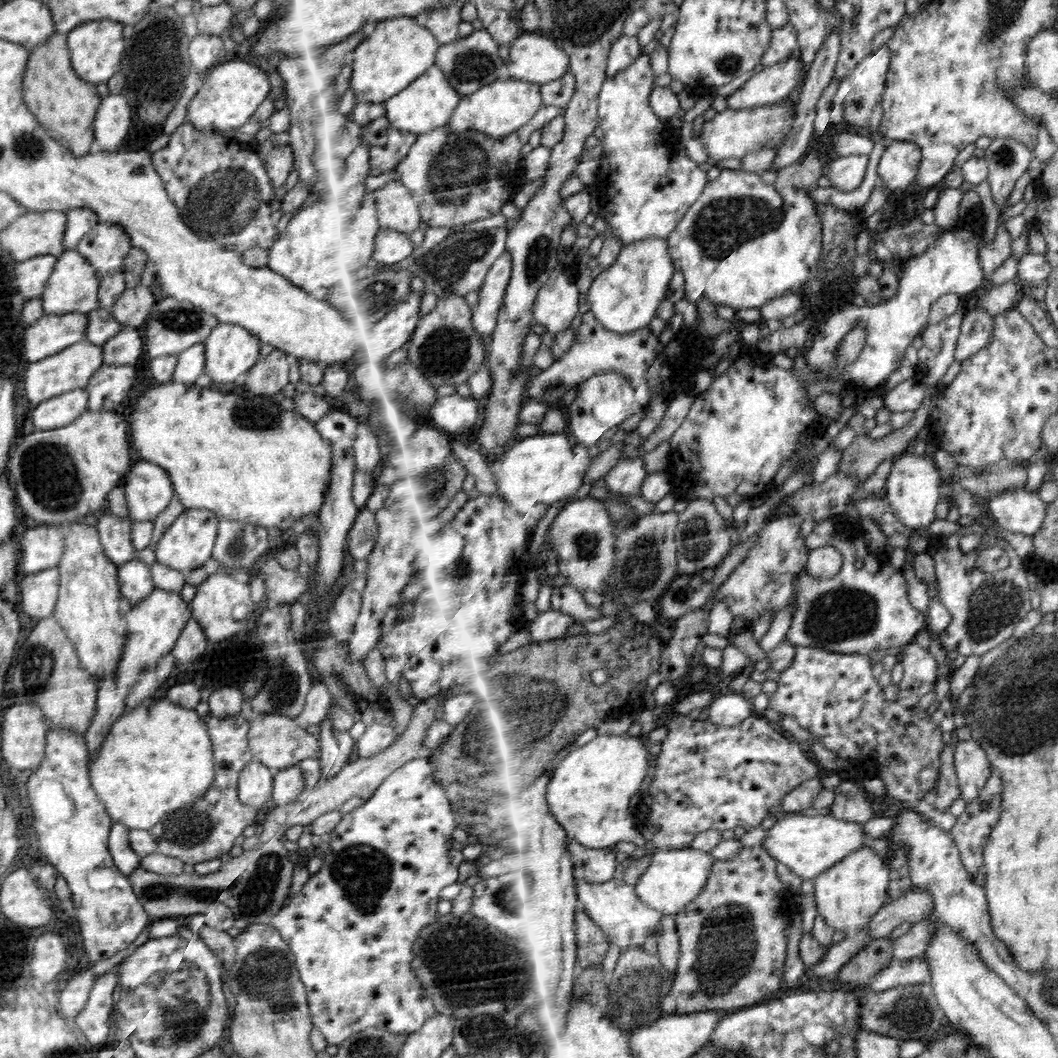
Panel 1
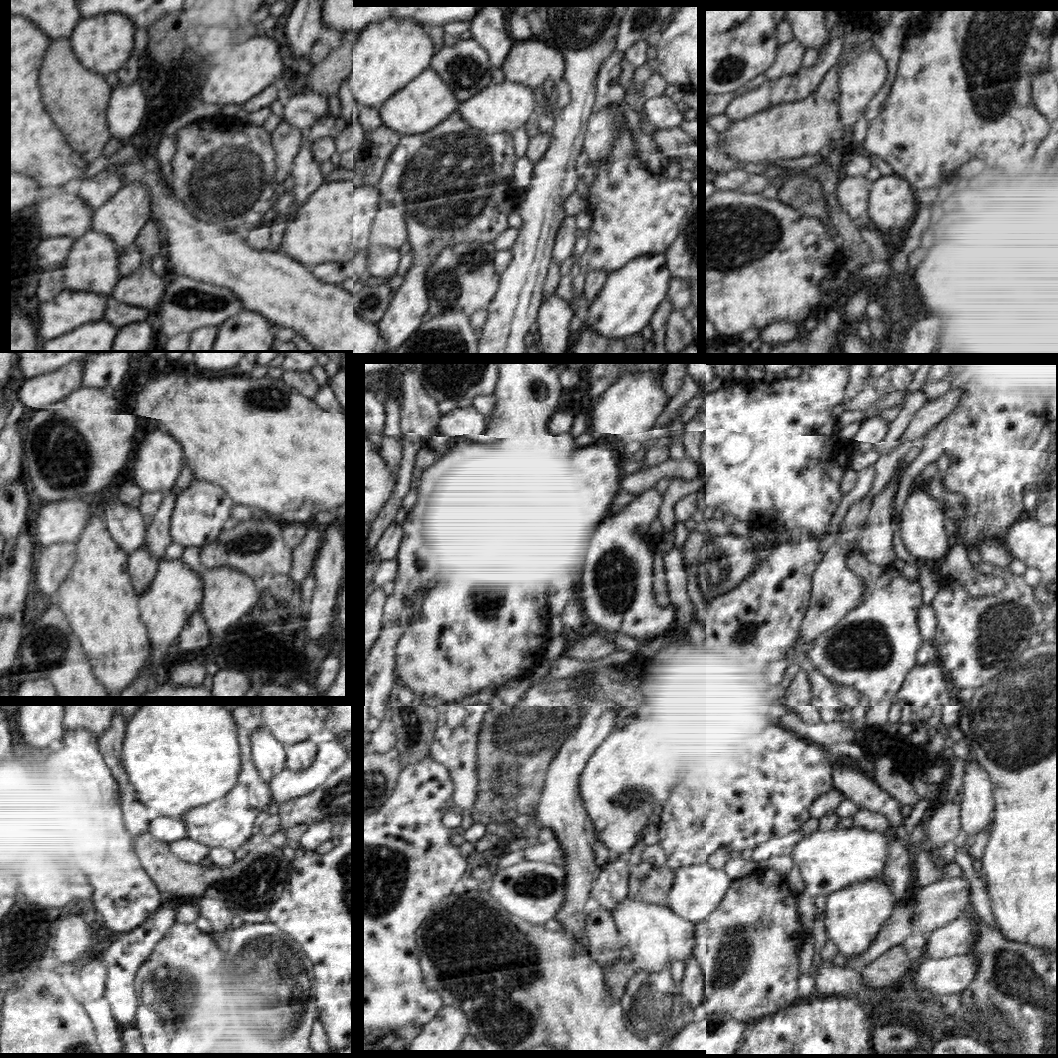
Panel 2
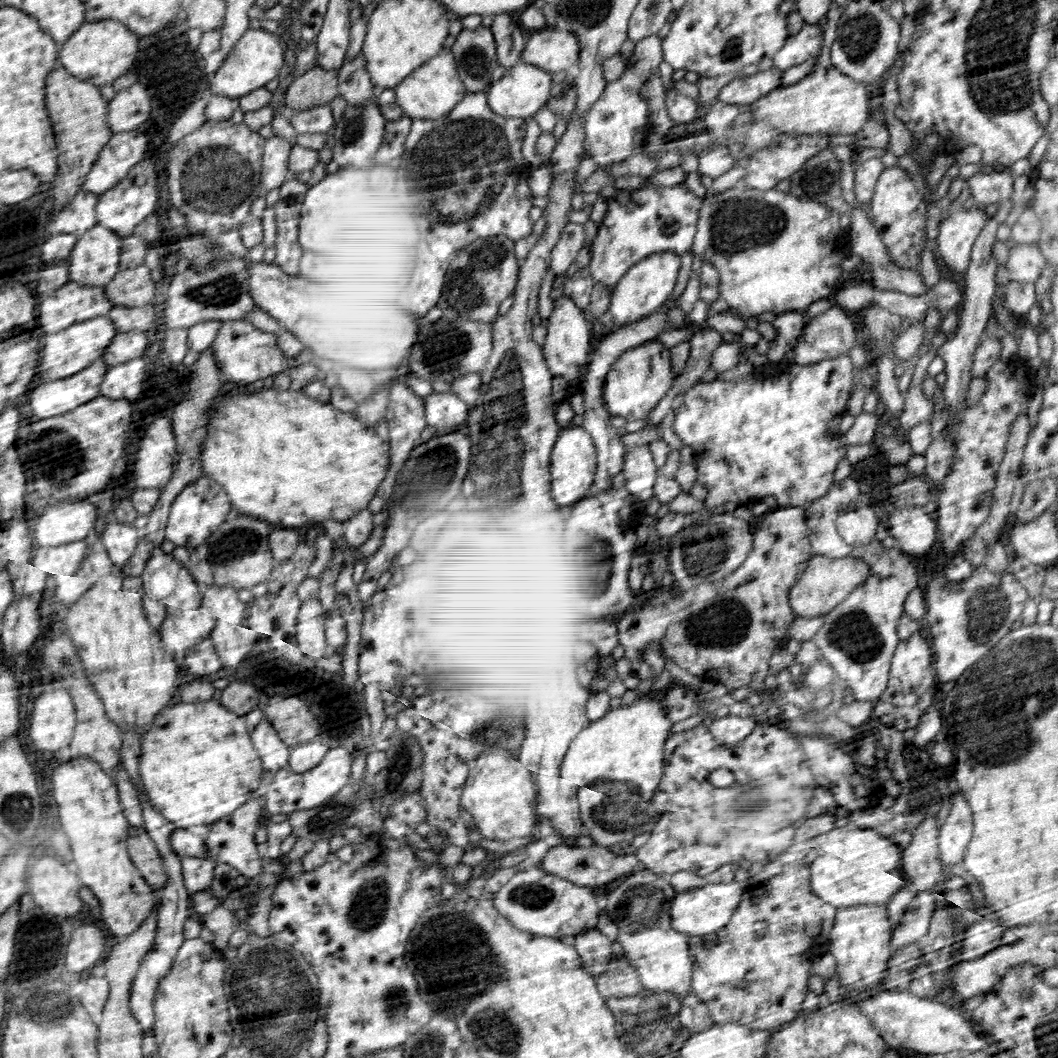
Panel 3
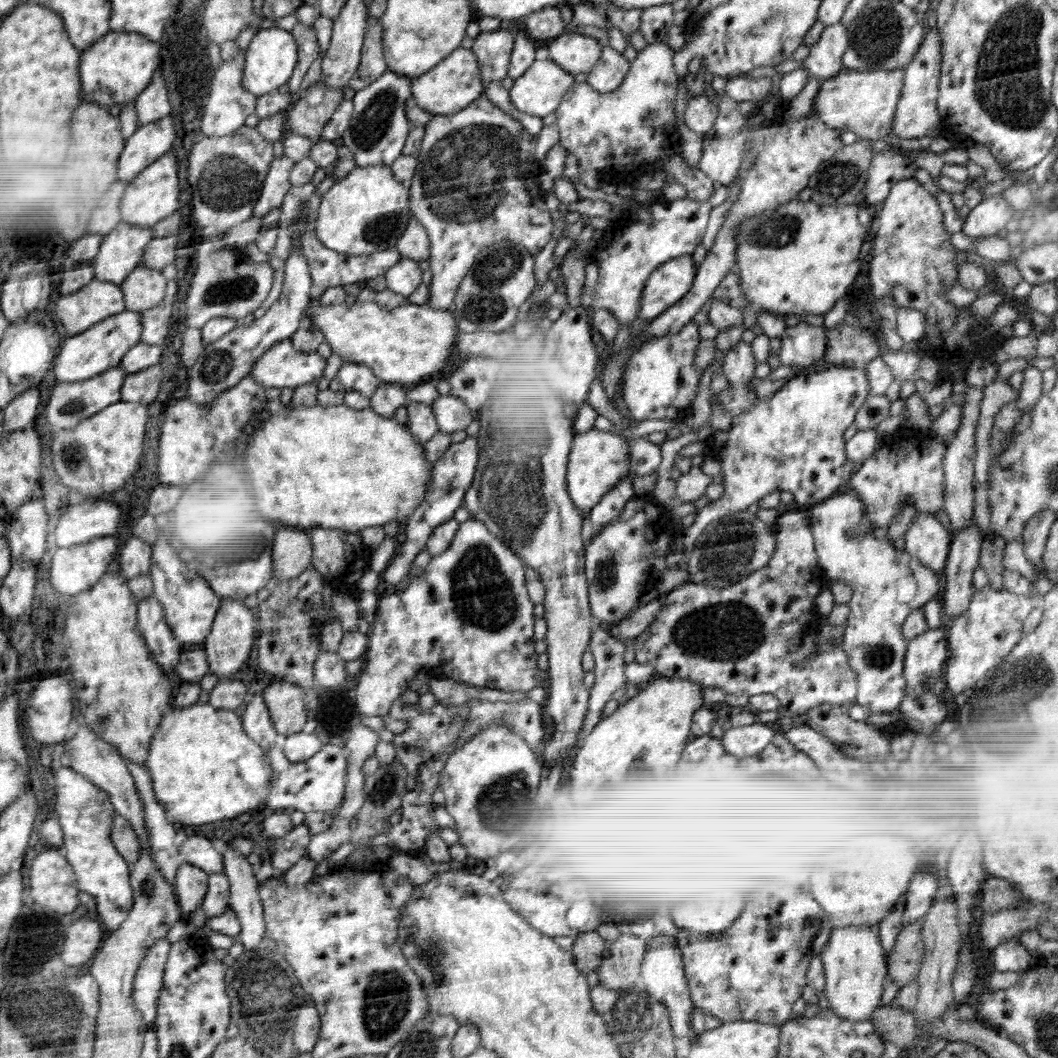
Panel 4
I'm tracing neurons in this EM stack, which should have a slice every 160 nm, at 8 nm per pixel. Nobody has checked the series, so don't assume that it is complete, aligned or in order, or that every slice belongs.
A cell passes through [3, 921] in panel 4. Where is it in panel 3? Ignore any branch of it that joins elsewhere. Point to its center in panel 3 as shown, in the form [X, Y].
[1, 951]

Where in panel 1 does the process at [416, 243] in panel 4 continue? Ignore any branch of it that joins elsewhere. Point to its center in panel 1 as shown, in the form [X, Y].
[397, 210]

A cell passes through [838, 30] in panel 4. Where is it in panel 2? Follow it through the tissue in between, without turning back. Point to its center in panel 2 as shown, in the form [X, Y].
[788, 60]

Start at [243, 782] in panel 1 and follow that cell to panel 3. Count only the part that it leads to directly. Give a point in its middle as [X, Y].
[275, 756]

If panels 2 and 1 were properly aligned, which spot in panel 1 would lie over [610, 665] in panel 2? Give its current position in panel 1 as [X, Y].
[591, 639]

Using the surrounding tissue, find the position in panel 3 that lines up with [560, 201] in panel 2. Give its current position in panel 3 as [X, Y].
[569, 190]

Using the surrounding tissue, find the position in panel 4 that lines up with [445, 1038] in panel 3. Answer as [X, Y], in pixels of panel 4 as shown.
[435, 1034]

